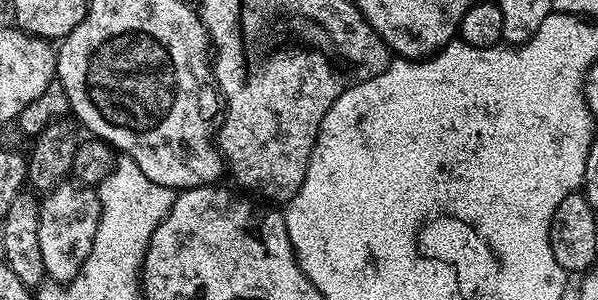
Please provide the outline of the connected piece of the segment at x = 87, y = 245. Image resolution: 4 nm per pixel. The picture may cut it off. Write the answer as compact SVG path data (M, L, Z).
M64 182L50 191L40 203L38 240L41 248L41 257L50 281L60 284L68 284L78 272L94 247L94 238L98 232L98 224L101 219L101 200L98 195L90 191L76 188Z

